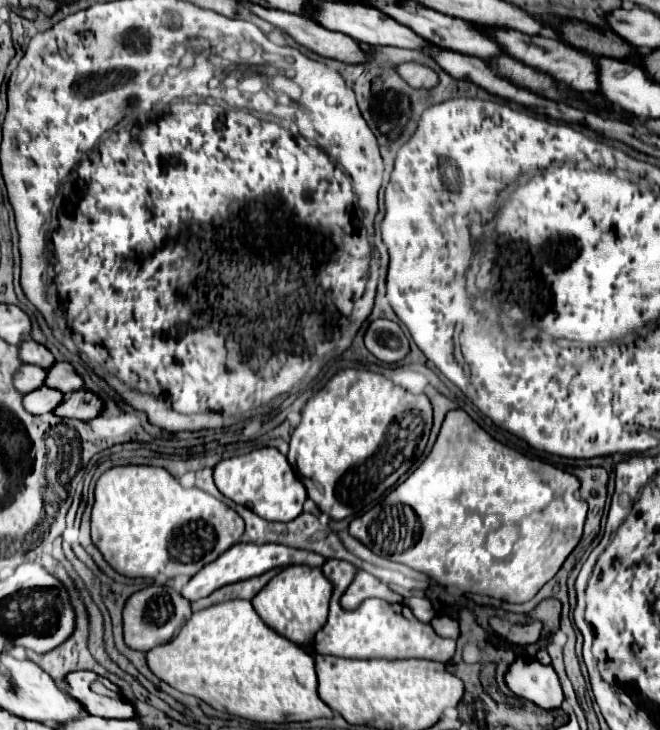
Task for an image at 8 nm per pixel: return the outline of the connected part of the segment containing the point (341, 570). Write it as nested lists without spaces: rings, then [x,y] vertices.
[[[326,560],[322,566],[324,576],[334,584],[330,600],[328,622],[316,632],[314,650],[318,654],[334,654],[342,658],[426,658],[436,662],[448,662],[454,656],[456,640],[440,638],[430,624],[420,622],[408,606],[390,604],[382,598],[366,598],[358,608],[346,610],[340,606],[342,588],[348,588],[358,572],[356,566],[344,560]]]

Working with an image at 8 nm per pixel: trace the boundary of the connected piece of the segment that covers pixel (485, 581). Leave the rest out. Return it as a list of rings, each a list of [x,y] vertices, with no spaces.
[[[450,410],[446,414],[444,422],[442,422],[438,440],[436,440],[432,452],[426,456],[426,460],[400,486],[396,486],[384,498],[384,504],[380,502],[374,508],[370,508],[366,514],[354,518],[350,522],[350,534],[356,540],[360,540],[364,546],[368,546],[374,554],[382,554],[388,560],[394,560],[394,562],[406,564],[406,566],[410,566],[414,570],[420,570],[420,572],[432,576],[442,586],[458,586],[458,588],[466,588],[468,592],[480,592],[480,594],[502,598],[502,600],[508,600],[508,602],[514,602],[514,604],[524,604],[524,602],[532,600],[536,596],[536,592],[550,578],[554,578],[554,574],[560,570],[560,566],[564,564],[568,554],[580,542],[584,520],[586,520],[586,512],[588,512],[588,504],[580,498],[578,490],[580,490],[580,480],[574,474],[558,470],[558,468],[554,468],[552,464],[548,464],[546,461],[520,454],[520,452],[500,444],[486,430],[482,430],[464,410]]]

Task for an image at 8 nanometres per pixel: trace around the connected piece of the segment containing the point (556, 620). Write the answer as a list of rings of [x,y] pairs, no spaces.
[[[546,598],[546,600],[542,600],[530,614],[534,616],[534,618],[538,618],[538,620],[542,620],[542,624],[544,624],[544,636],[548,638],[548,636],[552,636],[558,628],[560,628],[560,610],[562,610],[562,604],[560,604],[560,600],[556,600],[556,598]]]

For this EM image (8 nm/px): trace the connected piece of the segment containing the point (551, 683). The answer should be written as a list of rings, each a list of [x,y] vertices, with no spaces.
[[[518,658],[506,674],[506,684],[514,694],[532,700],[546,710],[560,708],[564,702],[558,674],[552,666],[544,666],[538,660]]]

